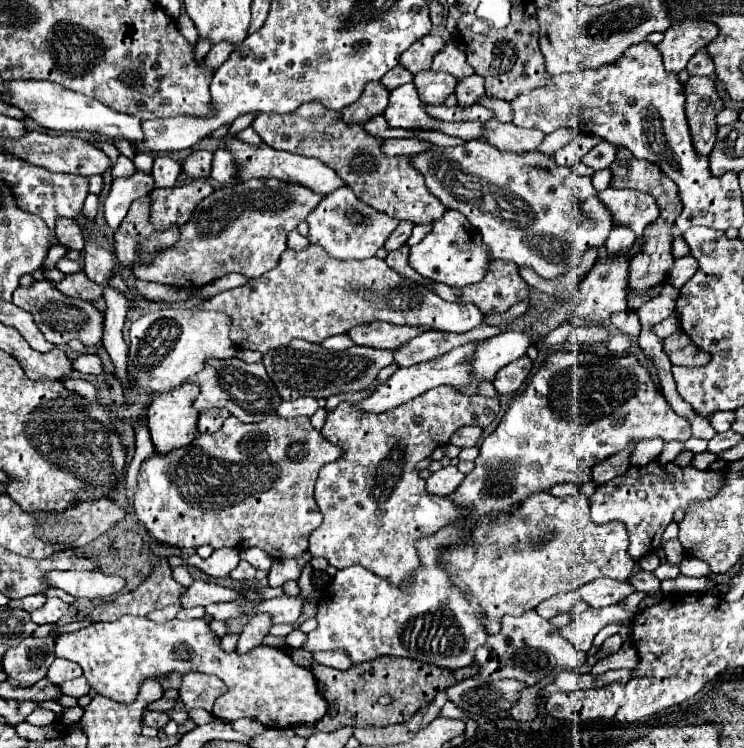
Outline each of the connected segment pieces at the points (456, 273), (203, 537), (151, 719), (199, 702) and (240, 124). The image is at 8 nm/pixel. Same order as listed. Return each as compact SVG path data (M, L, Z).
M447 210L441 220L437 220L431 228L431 232L415 246L409 248L409 266L419 272L425 278L443 282L447 286L463 288L469 284L475 284L483 280L489 254L485 250L485 244L481 240L479 230L475 230L469 220L457 212L457 210Z
M267 414L261 422L253 422L253 424L245 424L241 422L239 418L233 418L229 416L225 420L225 426L221 426L221 430L213 432L213 434L201 434L197 436L189 446L185 448L179 448L179 450L173 450L169 454L153 454L151 458L147 458L143 464L141 464L141 470L139 470L139 486L137 486L137 494L135 494L135 514L139 518L139 522L147 528L147 532L157 540L157 542L163 542L163 544L169 544L169 546L177 546L177 548L199 548L203 544L209 544L211 548L223 548L223 546L229 546L229 548L261 548L265 550L273 560L283 560L283 558L299 558L307 552L309 548L309 534L319 526L323 521L323 515L321 514L315 499L314 499L314 484L317 480L317 474L319 470L329 464L329 462L335 462L337 458L341 458L343 454L343 448L337 446L337 444L329 444L329 440L317 430L313 428L313 424L309 422L309 418L279 418L277 414Z
M145 712L145 716L143 716L143 722L149 726L155 726L155 728L163 728L169 720L171 720L171 716L167 712Z
M189 672L183 676L179 696L187 710L191 708L203 708L207 712L213 710L215 700L225 692L225 684L211 674L201 672Z
M245 114L245 116L239 116L239 118L229 126L227 136L237 136L241 130L249 128L249 124L251 124L251 120L253 120L255 116L257 116L257 114Z

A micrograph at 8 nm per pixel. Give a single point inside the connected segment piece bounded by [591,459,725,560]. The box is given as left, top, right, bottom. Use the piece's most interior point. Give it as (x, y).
(657, 495)

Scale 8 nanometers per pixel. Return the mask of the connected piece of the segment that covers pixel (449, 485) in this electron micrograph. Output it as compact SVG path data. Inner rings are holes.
M451 464L433 472L427 478L427 490L437 496L447 496L447 494L453 494L463 484L463 480L465 480L465 474L459 472L459 468Z

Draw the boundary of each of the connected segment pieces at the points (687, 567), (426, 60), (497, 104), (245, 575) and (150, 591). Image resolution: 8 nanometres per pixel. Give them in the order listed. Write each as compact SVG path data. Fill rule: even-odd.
M689 556L683 558L683 562L679 564L679 570L685 576L709 576L711 574L709 564L705 564L705 562L697 560L697 558L689 558Z
M425 36L419 38L417 42L413 42L413 46L409 46L403 54L399 64L409 70L411 74L417 74L421 70L429 70L431 62L433 62L433 54L441 50L441 46L445 44L443 38L439 36Z
M485 94L485 96L481 96L479 104L485 106L485 108L489 108L489 110L493 110L493 114L495 114L497 120L511 122L511 116L513 116L511 114L511 106L505 100L501 100L501 98L487 98L487 94Z
M241 560L239 562L239 566L229 574L233 580L253 580L255 578L255 568L249 564L249 562L245 562L245 560Z
M155 560L151 564L151 574L137 586L133 592L117 594L115 600L103 602L95 606L87 618L93 622L97 620L117 620L123 614L135 614L135 616L147 616L149 612L157 608L165 608L169 604L179 604L179 596L185 588L173 580L171 568L165 560Z

